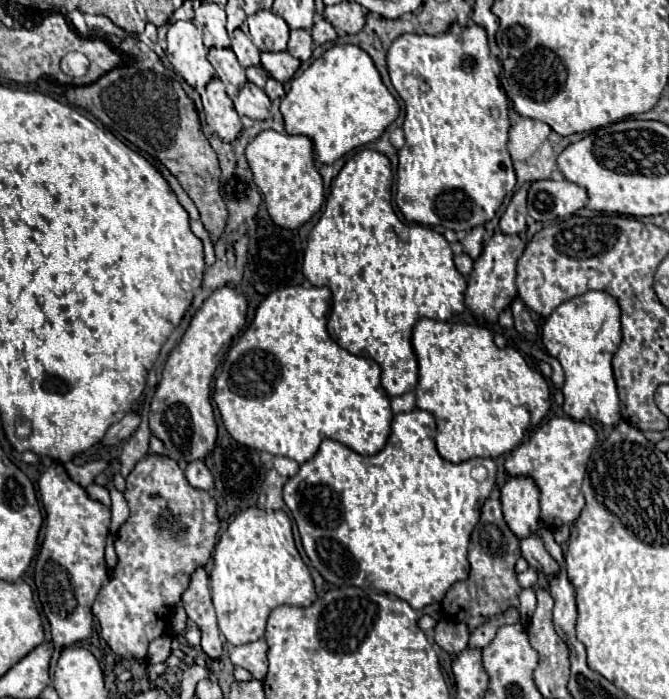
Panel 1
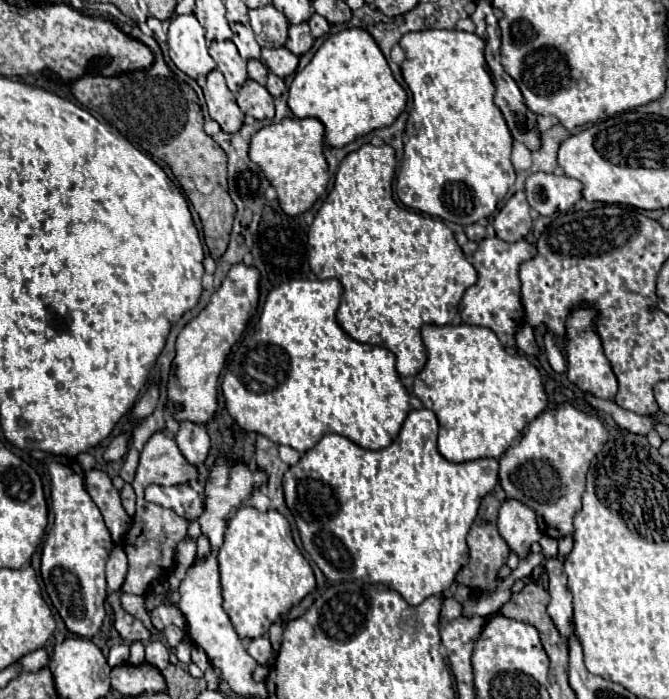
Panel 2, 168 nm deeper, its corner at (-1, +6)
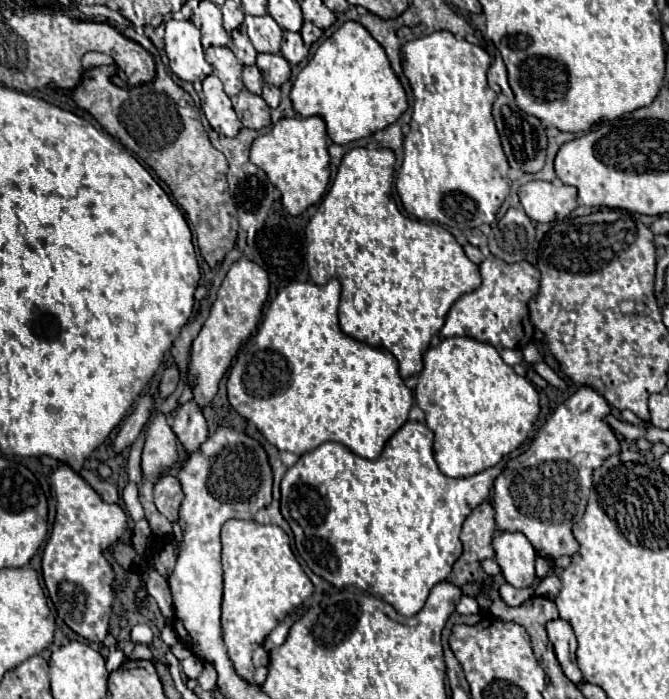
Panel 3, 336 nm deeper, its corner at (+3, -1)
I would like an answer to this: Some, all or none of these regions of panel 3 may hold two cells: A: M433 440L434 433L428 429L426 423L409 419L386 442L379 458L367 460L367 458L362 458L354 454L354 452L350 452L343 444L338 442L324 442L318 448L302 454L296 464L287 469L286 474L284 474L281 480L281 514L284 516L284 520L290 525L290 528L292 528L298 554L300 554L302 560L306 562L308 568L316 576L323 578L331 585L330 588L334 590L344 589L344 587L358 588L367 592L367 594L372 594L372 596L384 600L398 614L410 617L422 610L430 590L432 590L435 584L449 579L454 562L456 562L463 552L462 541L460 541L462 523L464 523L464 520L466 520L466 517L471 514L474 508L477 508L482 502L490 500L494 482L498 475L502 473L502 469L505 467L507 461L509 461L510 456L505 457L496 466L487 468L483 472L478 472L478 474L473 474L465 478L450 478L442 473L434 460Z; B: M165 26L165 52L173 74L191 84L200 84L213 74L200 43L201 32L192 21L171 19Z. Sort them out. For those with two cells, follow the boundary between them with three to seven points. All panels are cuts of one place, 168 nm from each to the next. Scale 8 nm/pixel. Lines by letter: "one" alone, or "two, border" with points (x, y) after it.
A: one
B: one

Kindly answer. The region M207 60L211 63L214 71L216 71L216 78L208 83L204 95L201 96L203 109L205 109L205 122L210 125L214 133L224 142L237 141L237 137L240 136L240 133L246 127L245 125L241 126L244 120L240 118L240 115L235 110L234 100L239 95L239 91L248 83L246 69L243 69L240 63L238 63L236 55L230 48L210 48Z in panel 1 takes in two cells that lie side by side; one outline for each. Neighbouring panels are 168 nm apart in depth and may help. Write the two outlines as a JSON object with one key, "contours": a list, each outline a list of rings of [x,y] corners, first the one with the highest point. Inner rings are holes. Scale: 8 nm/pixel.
{"contours":[[[[210,48],[207,60],[211,63],[216,78],[225,84],[226,93],[231,100],[236,100],[239,91],[248,83],[246,69],[237,61],[237,57],[230,48]]],[[[214,78],[206,87],[204,95],[201,96],[206,124],[224,142],[237,141],[237,137],[246,127],[241,126],[244,120],[235,110],[234,100],[227,95],[225,84],[221,79]]]]}

